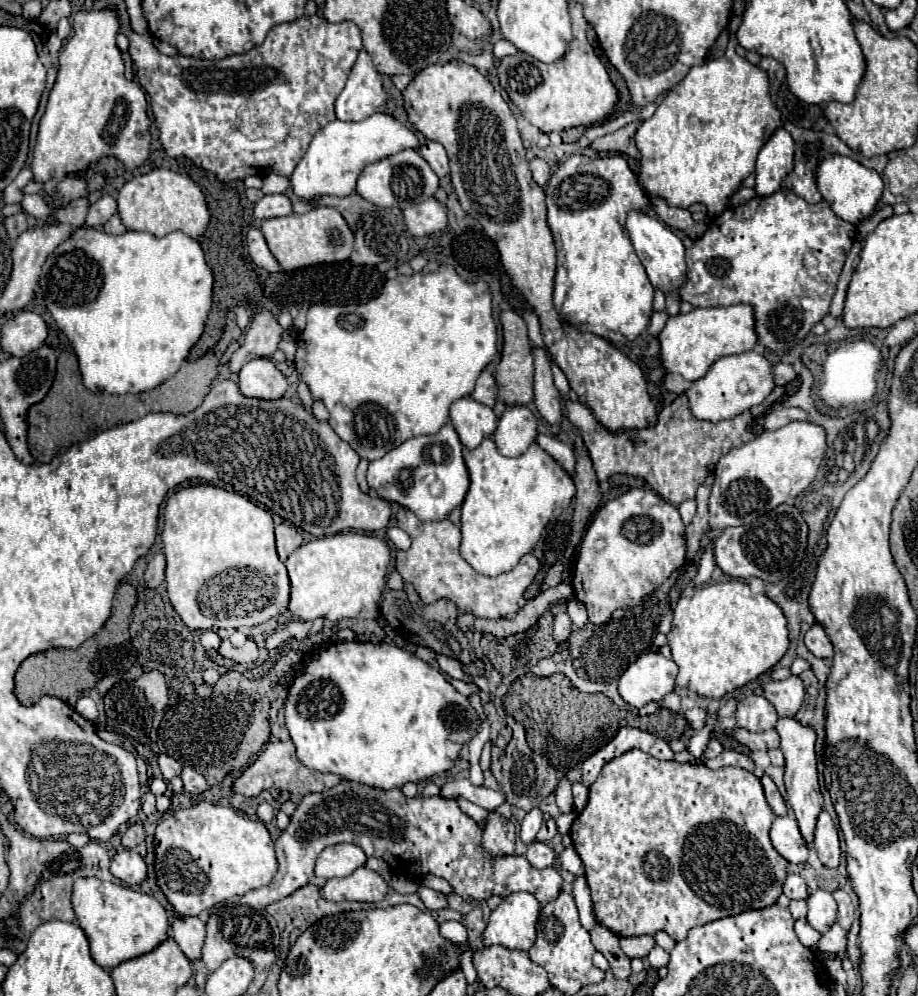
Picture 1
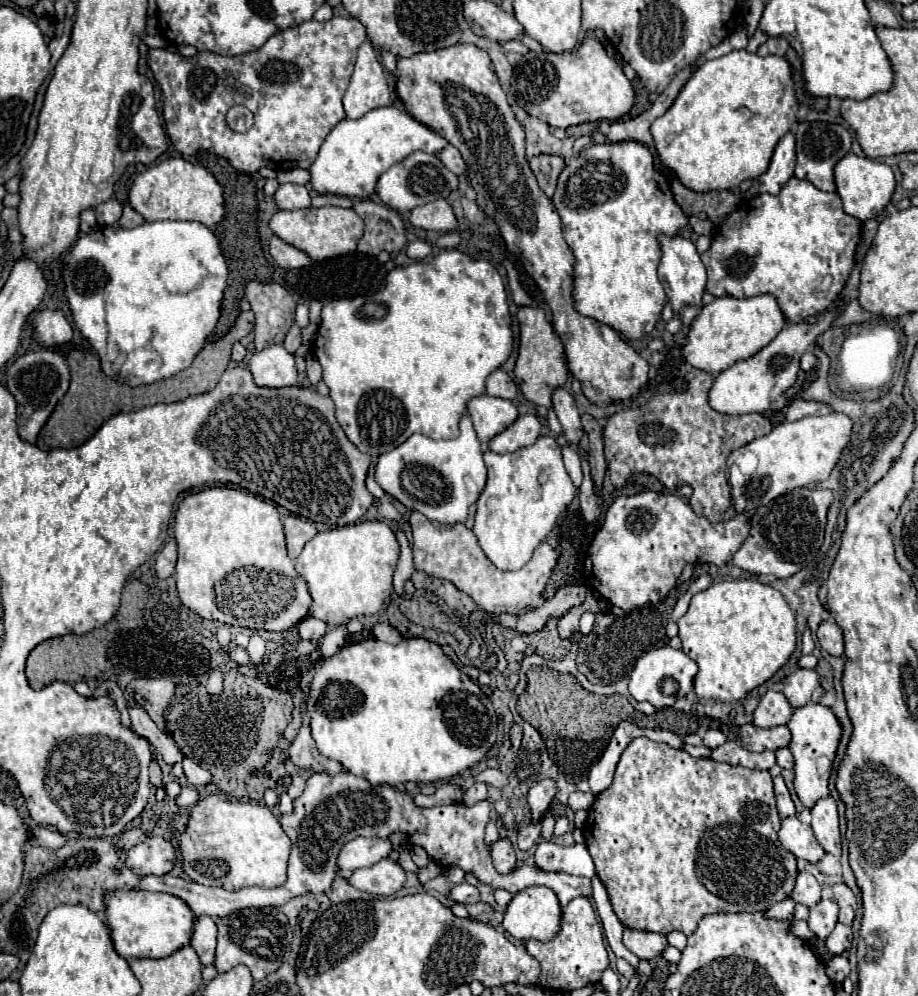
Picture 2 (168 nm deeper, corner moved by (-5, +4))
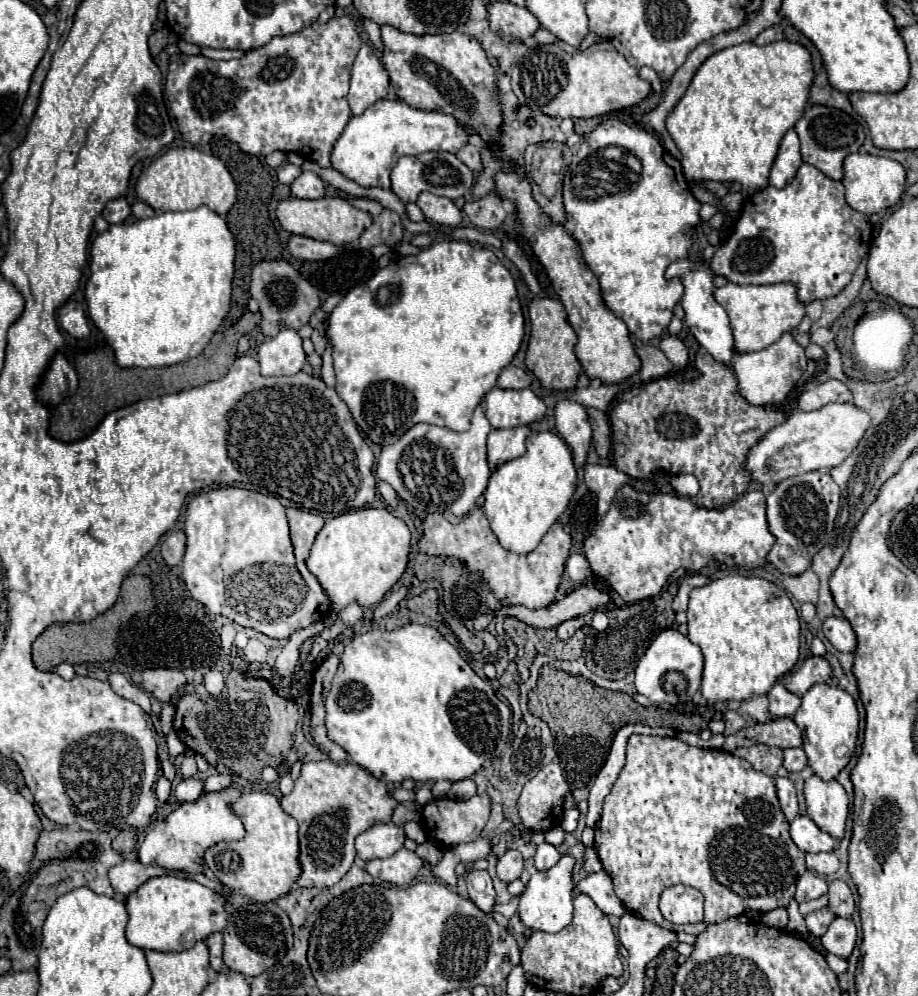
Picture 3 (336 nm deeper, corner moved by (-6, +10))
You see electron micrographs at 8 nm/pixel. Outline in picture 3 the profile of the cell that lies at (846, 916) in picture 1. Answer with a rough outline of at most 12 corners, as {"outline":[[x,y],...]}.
{"outline":[[844,880],[828,884],[828,906],[840,918],[854,914],[854,896]]}

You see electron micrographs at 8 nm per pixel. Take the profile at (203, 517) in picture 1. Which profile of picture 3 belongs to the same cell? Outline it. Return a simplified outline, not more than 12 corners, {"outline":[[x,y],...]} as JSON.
{"outline":[[234,486],[196,494],[182,580],[270,638],[328,616],[294,566],[286,510]]}

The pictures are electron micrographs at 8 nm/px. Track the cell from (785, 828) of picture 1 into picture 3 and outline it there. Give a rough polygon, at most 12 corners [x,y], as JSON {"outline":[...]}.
{"outline":[[808,816],[790,822],[790,838],[802,852],[830,852],[834,838]]}

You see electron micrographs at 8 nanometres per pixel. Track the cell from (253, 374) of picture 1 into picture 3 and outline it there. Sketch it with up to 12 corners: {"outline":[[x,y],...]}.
{"outline":[[296,330],[258,348],[262,376],[294,376],[306,354]]}

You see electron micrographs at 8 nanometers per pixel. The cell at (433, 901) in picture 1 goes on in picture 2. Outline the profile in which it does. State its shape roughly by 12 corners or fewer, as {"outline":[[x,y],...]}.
{"outline":[[467,882],[453,886],[449,898],[463,904],[481,900],[479,888]]}

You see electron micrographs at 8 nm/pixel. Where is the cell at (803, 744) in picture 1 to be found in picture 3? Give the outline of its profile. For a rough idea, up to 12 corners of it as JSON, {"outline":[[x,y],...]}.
{"outline":[[828,684],[802,696],[794,722],[820,780],[834,780],[858,740],[852,696]]}

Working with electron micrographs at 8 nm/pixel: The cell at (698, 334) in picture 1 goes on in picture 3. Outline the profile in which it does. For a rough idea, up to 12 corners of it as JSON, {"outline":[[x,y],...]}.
{"outline":[[792,284],[714,290],[738,354],[792,330],[804,304]]}

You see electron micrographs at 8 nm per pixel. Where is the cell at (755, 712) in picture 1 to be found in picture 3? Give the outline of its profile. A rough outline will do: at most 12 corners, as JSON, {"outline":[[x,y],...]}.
{"outline":[[782,684],[768,692],[770,714],[792,718],[800,698]]}

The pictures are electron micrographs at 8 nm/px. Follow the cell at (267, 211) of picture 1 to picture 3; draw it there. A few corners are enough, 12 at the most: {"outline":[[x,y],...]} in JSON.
{"outline":[[302,172],[290,184],[294,198],[322,198],[324,182]]}

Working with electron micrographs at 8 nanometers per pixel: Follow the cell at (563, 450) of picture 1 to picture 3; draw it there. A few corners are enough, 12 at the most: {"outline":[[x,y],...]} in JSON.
{"outline":[[586,464],[584,482],[598,496],[596,522],[620,486],[630,482],[614,466]]}

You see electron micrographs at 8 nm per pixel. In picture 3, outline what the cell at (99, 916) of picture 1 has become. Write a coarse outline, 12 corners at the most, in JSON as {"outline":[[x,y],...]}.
{"outline":[[186,878],[128,894],[126,940],[182,952],[222,932],[224,898]]}

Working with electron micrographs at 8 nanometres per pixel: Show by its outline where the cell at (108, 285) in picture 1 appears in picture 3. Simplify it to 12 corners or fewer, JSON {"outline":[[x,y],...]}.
{"outline":[[206,206],[110,224],[88,316],[124,368],[196,358],[230,310]]}

